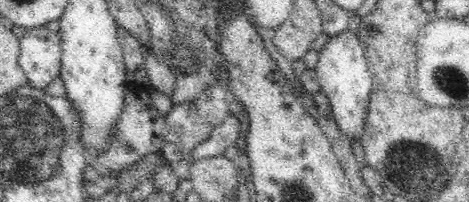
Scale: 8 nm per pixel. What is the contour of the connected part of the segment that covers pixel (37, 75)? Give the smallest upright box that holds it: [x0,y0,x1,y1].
[19,26,62,88]

